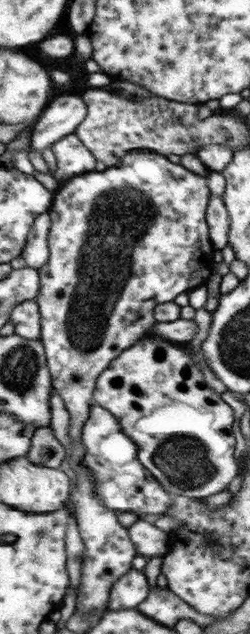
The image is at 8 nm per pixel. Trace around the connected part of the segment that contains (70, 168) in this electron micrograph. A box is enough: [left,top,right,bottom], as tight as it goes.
[50,134,95,186]

